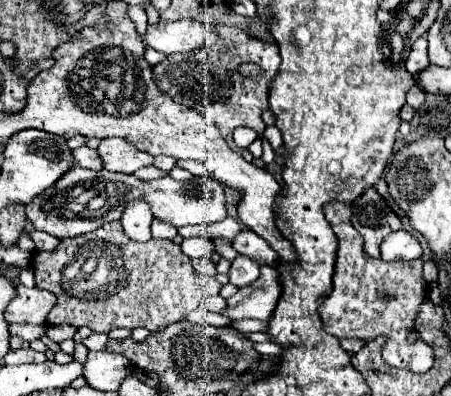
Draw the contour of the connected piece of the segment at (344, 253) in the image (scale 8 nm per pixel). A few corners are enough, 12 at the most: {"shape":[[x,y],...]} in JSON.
{"shape":[[352,206],[324,214],[338,238],[324,330],[430,370],[432,348],[408,342],[428,294],[422,260],[368,258]]}

